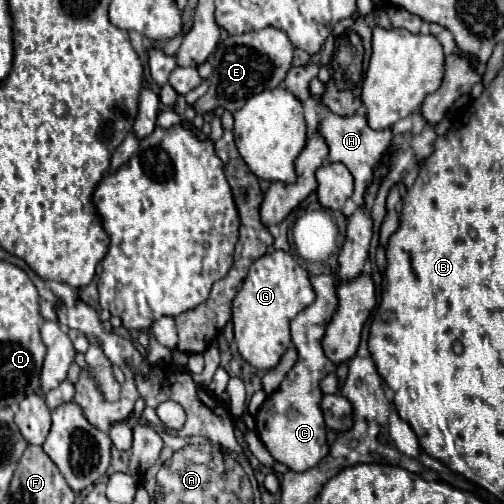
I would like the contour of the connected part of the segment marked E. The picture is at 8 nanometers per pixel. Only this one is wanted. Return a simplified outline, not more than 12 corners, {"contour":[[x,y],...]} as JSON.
{"contour":[[283,30],[229,36],[211,56],[197,114],[239,110],[283,82]]}

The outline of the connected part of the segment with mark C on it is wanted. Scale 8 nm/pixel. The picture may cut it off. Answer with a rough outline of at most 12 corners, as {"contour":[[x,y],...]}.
{"contour":[[331,276],[291,322],[297,362],[255,416],[275,462],[305,472],[329,454],[321,346],[337,312]]}

